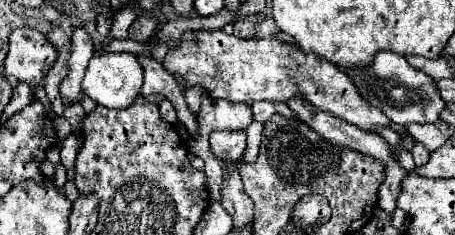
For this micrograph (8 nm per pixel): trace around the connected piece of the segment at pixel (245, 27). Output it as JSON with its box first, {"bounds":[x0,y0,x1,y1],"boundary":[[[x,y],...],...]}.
{"bounds":[233,18,255,38],"boundary":[[[243,18],[243,20],[237,20],[235,24],[233,24],[233,28],[235,28],[235,36],[239,36],[239,38],[253,38],[255,36],[255,24],[251,22],[251,20],[247,20],[247,18]]]}

